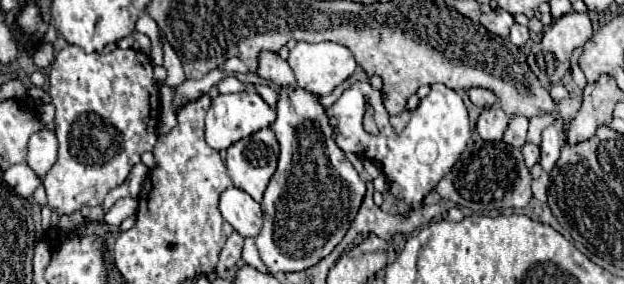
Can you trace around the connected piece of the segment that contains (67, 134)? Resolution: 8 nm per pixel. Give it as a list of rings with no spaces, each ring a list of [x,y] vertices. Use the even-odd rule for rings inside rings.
[[[77,45],[63,47],[51,65],[49,95],[57,109],[55,133],[59,139],[59,159],[43,179],[47,191],[47,207],[59,215],[71,215],[73,211],[89,205],[101,205],[105,195],[121,185],[131,167],[141,161],[145,151],[151,151],[157,143],[157,119],[159,119],[159,89],[153,83],[153,65],[147,55],[135,49],[115,49],[107,55],[87,55]]]

